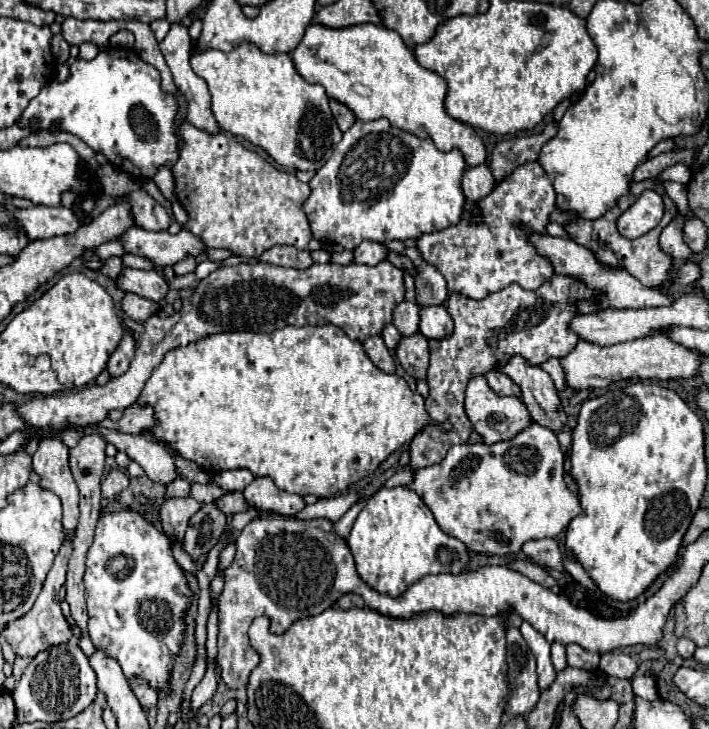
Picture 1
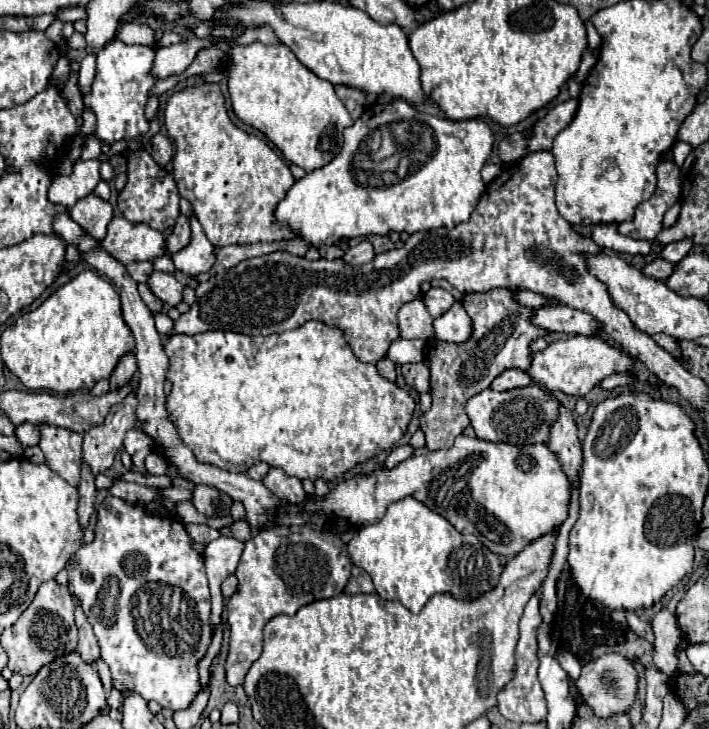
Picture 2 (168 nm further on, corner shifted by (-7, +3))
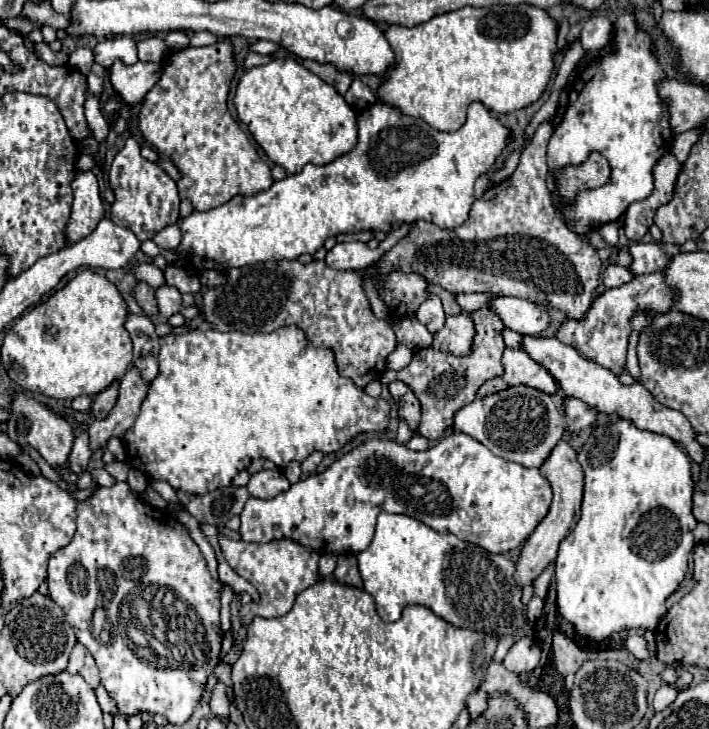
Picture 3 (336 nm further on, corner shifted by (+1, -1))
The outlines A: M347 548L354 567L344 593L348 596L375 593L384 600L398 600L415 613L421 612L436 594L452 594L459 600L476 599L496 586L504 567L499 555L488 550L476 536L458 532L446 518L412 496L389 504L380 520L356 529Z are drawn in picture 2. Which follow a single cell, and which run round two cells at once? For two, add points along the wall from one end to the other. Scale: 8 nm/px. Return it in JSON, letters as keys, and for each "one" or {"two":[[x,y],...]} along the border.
{"A":{"two":[[354,566],[361,567],[368,574],[375,592]]}}

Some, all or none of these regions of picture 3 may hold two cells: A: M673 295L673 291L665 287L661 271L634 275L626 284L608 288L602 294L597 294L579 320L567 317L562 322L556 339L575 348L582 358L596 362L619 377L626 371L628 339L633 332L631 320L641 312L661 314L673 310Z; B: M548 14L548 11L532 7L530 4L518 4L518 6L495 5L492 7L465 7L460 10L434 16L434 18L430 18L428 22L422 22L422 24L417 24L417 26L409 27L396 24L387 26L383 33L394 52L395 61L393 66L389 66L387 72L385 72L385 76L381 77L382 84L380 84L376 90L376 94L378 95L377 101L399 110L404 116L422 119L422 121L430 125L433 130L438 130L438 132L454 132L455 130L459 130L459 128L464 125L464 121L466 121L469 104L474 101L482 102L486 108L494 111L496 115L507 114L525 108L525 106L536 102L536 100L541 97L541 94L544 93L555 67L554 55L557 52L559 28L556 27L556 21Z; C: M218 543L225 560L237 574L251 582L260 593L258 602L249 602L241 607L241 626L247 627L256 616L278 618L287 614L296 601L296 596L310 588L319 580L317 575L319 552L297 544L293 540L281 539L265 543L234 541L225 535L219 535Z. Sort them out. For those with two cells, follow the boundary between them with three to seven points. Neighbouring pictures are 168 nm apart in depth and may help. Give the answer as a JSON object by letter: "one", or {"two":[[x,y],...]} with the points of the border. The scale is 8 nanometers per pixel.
{"A":"one","B":"one","C":"one"}

